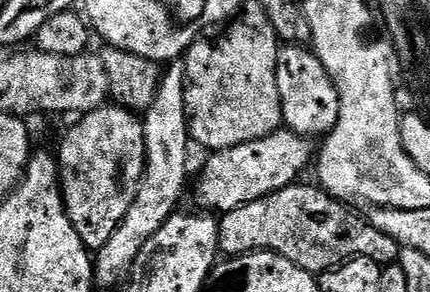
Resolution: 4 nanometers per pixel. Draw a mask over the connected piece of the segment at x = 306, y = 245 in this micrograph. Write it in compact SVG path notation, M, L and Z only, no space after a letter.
M303 184L286 185L281 191L222 214L220 250L231 259L260 251L276 253L312 275L325 273L353 257L391 263L400 256L401 246L388 233L376 229L366 216L358 217L353 210L346 209L342 200L322 188Z

